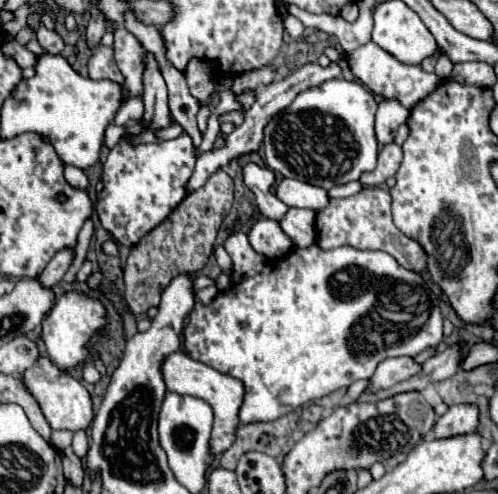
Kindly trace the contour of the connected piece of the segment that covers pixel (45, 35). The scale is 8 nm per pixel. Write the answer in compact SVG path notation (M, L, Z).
M40 28L40 30L36 32L36 38L38 38L40 46L44 48L44 52L48 52L48 54L60 54L60 52L64 50L62 38L60 38L56 32L52 32L52 30Z

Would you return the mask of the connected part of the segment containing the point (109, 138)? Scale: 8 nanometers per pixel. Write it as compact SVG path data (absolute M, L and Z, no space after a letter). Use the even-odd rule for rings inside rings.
M111 123L105 131L104 144L109 148L113 148L123 136L125 130L124 127L116 126Z

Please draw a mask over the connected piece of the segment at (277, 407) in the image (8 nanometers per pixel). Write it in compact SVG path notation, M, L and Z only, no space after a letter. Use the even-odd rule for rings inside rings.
M312 244L308 250L302 248L294 248L292 252L286 254L286 258L274 258L268 260L264 270L252 278L242 280L240 284L230 286L228 290L222 290L222 294L218 294L208 306L202 304L196 298L196 304L188 316L188 324L184 326L184 352L198 360L208 364L210 368L228 374L236 380L240 380L244 384L244 400L238 412L238 418L242 424L254 424L254 422L274 422L290 412L294 412L296 408L328 396L330 392L336 392L338 388L348 388L352 382L362 380L362 378L372 378L372 374L376 372L378 364L386 358L396 358L396 356L418 356L424 348L428 346L438 346L442 342L442 314L440 314L440 302L436 298L436 294L432 292L432 288L428 286L428 282L416 274L410 272L402 266L398 266L398 262L386 254L386 252L372 252L372 250L356 250L352 246L340 246L334 250L322 250L318 244Z

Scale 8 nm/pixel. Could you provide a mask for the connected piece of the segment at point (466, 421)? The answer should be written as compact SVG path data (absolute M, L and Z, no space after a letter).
M472 404L450 406L444 416L434 424L434 438L452 438L460 434L472 434L478 426L478 408Z

